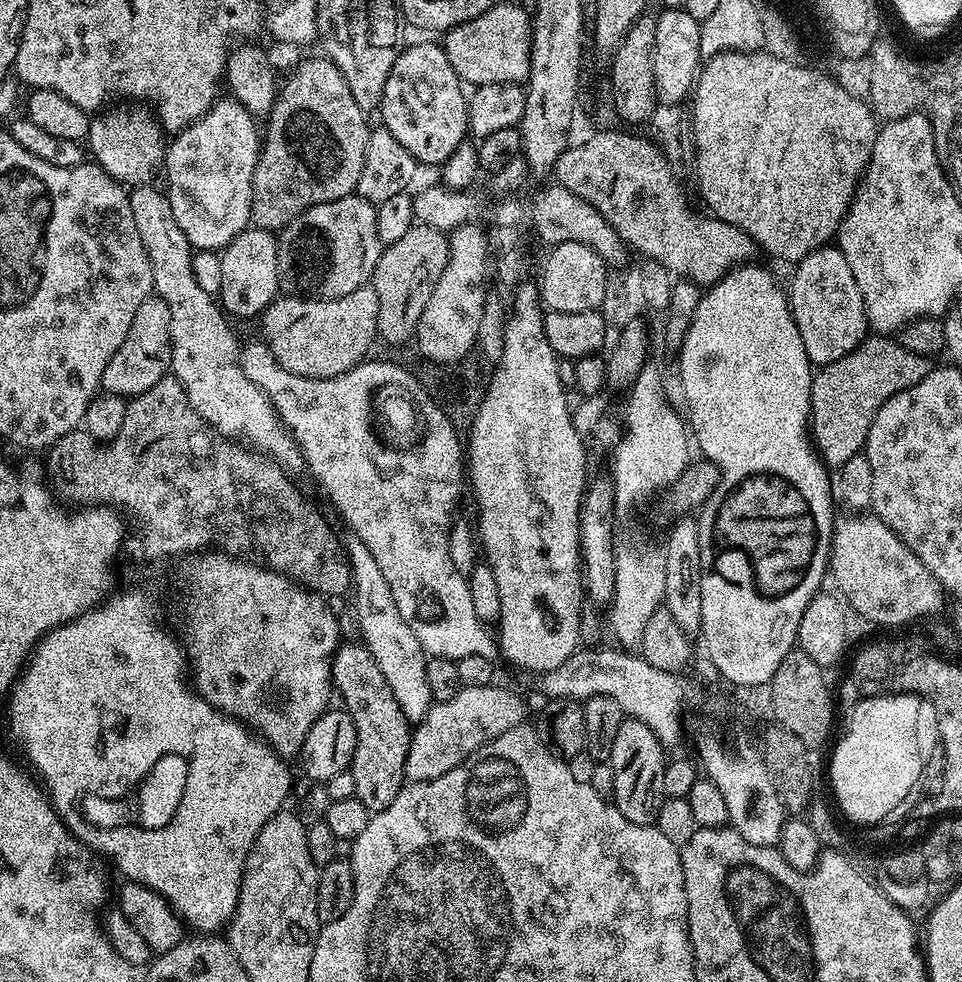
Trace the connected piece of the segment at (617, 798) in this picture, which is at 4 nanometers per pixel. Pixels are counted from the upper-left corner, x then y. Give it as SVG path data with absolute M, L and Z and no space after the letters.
M621 719L610 763L614 770L614 790L610 797L612 803L621 814L630 818L630 822L655 825L658 810L666 798L662 790L666 749L658 742L654 730L650 730L650 726L641 720Z

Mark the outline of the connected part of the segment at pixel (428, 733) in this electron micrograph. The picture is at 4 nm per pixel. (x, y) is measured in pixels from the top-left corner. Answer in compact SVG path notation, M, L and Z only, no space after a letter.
M493 682L486 686L461 687L454 698L441 704L433 703L423 720L415 725L410 750L406 754L404 775L411 783L430 781L454 770L454 766L461 764L482 745L529 719L523 698L498 685Z

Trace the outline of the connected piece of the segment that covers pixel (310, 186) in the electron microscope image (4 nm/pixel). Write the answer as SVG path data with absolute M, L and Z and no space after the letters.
M317 54L313 60L304 60L292 72L292 77L288 81L283 81L282 87L279 89L276 102L272 106L272 111L266 117L266 123L262 128L262 143L260 145L260 157L256 163L254 170L254 178L252 179L252 218L251 223L257 228L266 228L269 230L279 230L288 225L294 218L298 218L307 208L313 208L316 204L322 202L334 202L338 198L346 198L353 195L358 186L358 174L362 174L362 162L366 158L366 142L368 141L368 133L370 124L367 124L366 113L360 109L354 102L354 94L350 94L350 86L346 86L346 78L342 78L342 70L338 70L338 66L334 66L334 62L325 58L323 55Z

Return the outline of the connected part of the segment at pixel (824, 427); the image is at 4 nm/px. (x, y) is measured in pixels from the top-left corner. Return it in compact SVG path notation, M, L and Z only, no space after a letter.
M869 334L846 358L823 365L812 378L810 439L829 469L838 470L850 458L861 455L878 410L894 394L918 386L934 364L929 357L906 350L888 334Z

